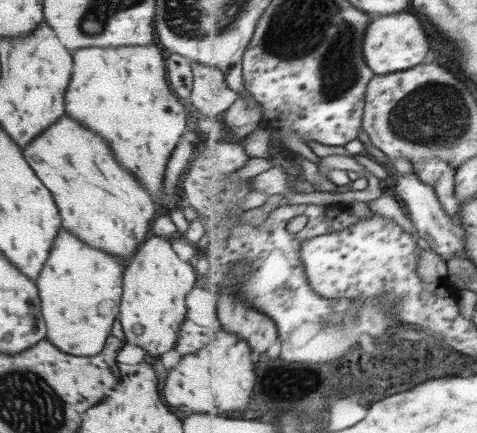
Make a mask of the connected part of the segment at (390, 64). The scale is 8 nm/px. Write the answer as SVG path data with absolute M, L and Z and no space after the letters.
M393 14L393 16L377 16L371 22L371 28L366 34L363 53L365 53L367 64L374 69L376 75L390 75L394 72L403 72L410 68L415 68L418 64L423 64L433 60L429 36L421 24L421 20L413 14Z

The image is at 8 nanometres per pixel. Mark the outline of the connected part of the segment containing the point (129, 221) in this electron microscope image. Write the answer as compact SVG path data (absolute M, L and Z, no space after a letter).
M65 115L57 120L57 124L49 126L41 136L35 136L22 149L22 157L53 196L61 216L61 226L89 248L107 252L119 258L123 267L127 267L139 244L149 236L151 222L157 212L149 196L139 188L139 182L135 182L119 164L115 164L107 144L99 140L93 132L77 126L77 122L69 120Z

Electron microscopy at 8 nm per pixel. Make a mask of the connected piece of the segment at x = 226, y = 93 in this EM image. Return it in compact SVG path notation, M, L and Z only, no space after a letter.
M190 62L192 88L189 91L188 109L191 116L220 118L239 98L239 92L229 88L226 74L217 65L207 68Z

